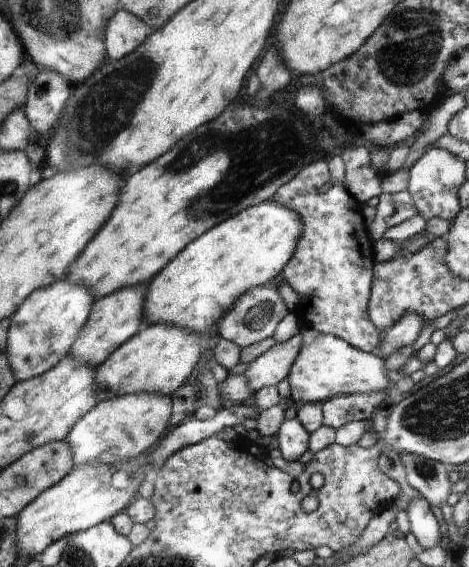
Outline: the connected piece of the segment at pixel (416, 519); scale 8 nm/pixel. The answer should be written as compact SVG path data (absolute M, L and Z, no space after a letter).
M425 498L413 499L406 506L410 531L424 550L445 543L439 521L435 518L429 502Z

